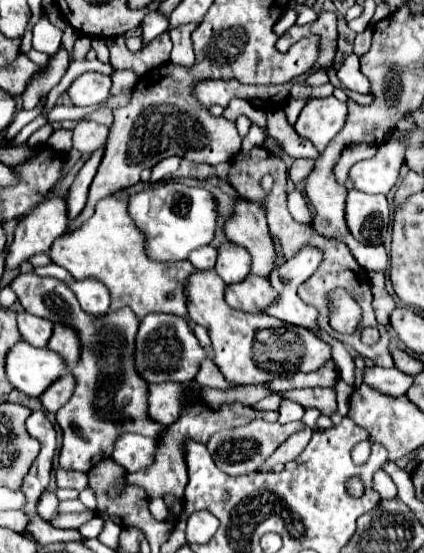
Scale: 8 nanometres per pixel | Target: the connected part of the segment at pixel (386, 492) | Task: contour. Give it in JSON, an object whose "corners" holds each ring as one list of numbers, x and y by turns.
{"corners":[[379,470,379,472,373,476,373,490,375,490,381,498,393,498,393,496,397,496,395,482,393,482,383,470]]}

